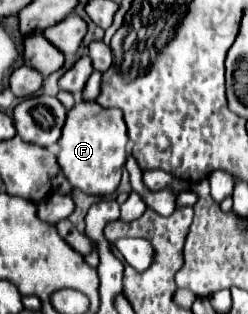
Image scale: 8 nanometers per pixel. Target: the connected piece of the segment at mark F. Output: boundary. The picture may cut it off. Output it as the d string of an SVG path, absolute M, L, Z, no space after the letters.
M78 98L76 104L68 110L66 126L58 140L58 164L62 166L64 176L72 188L80 188L88 194L112 194L120 182L122 166L126 162L126 124L122 110L102 108L98 102L88 102Z

